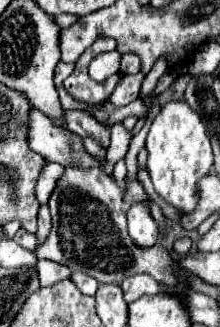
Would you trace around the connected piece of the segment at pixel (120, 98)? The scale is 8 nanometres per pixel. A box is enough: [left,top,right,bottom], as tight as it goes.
[110,72,144,106]

